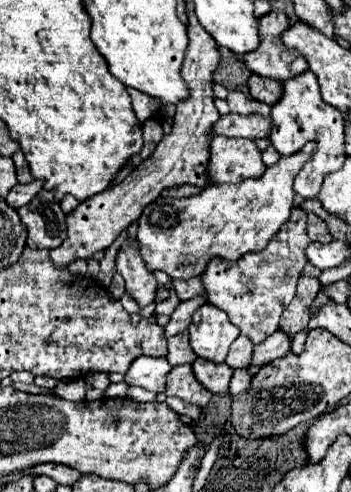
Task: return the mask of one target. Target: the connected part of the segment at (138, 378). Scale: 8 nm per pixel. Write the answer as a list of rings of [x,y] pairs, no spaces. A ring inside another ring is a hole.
[[[139,357],[125,373],[127,385],[137,385],[153,393],[165,391],[165,375],[171,371],[169,361],[155,357]]]

